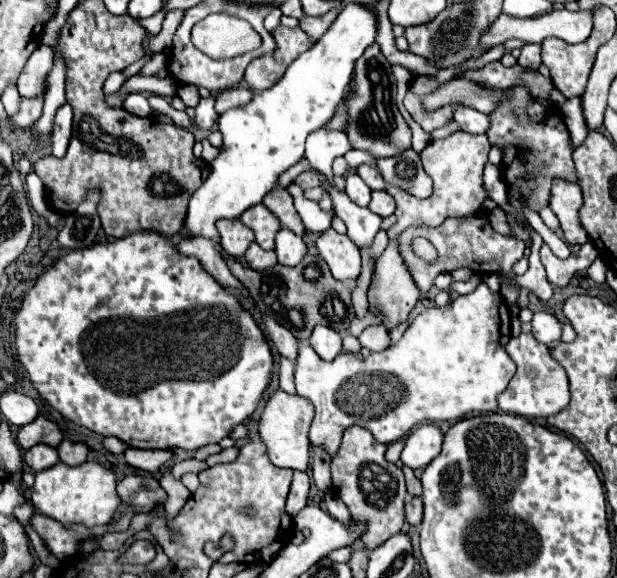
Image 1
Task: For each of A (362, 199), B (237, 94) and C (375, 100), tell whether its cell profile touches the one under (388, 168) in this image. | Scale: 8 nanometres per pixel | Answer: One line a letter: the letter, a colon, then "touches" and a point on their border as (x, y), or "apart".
A: apart
B: apart
C: touches (394, 155)

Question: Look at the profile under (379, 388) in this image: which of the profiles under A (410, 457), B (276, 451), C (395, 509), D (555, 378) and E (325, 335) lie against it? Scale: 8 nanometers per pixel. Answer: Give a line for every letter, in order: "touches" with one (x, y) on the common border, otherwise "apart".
A: touches (419, 425)
B: touches (311, 419)
C: touches (359, 426)
D: touches (511, 377)
E: touches (320, 356)

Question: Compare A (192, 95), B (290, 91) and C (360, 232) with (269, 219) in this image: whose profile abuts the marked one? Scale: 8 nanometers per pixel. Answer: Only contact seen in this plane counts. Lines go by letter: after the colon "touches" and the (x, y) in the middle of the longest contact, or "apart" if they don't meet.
A: apart
B: touches (250, 208)
C: apart

